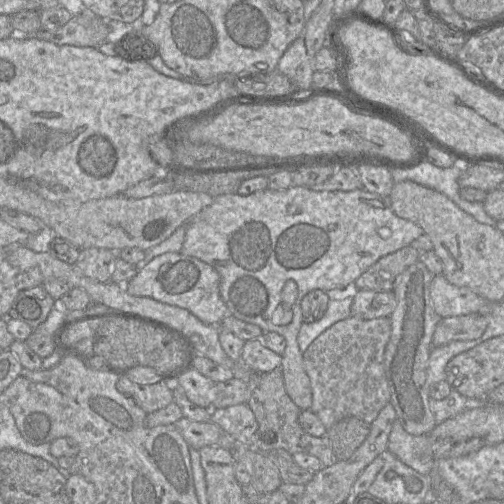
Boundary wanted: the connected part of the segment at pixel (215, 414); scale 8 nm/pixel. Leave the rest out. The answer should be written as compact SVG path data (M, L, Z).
M247 403L211 408L210 420L234 437L238 445L256 449L258 423Z

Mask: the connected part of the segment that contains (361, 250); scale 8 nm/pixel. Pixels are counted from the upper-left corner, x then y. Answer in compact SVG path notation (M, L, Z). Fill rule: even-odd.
M292 185L286 190L265 189L256 191L247 196L236 194L220 195L214 198L207 198L205 207L186 223L187 229L181 253L195 257L212 266L220 276L220 295L225 303L228 314L233 315L239 320L259 326L264 333L275 332L284 337L286 348L282 355L281 372L287 394L300 410L309 410L312 405L312 389L309 376L303 364L303 352L299 349L297 336L303 322L301 301L303 297L312 290L322 290L328 294L343 294L353 290L355 280L367 271L380 258L396 252L406 246L411 245L417 238L424 234L424 230L410 220L397 216L392 210L387 197L382 197L376 193L369 192L363 188L352 191L314 191L310 188ZM292 280L298 288L297 298L292 306L292 319L286 325L276 325L272 322L272 316L277 306L282 303L282 291L287 281Z

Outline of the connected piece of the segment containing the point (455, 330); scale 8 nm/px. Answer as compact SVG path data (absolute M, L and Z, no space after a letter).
M487 303L477 312L442 318L436 326L432 347L444 346L452 341L477 339L484 333L491 320L492 303Z

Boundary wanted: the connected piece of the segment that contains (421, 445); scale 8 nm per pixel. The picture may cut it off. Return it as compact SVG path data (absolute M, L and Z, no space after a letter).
M398 419L393 423L387 449L404 464L420 474L430 475L435 467L430 436L409 434Z

